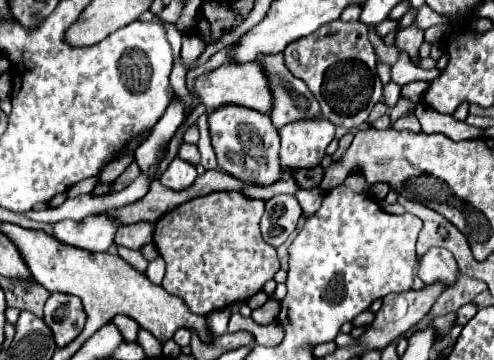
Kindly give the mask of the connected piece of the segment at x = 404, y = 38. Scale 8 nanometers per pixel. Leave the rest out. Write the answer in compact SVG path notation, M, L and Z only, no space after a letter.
M415 22L396 33L395 45L411 56L413 64L419 64L417 50L419 50L421 44L423 44L423 30Z

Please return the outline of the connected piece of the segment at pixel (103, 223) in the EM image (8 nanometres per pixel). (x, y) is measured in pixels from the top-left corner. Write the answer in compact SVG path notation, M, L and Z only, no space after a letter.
M87 216L87 220L61 220L53 224L51 236L55 236L61 244L75 246L89 252L107 252L113 244L113 236L117 232L117 222L109 216Z

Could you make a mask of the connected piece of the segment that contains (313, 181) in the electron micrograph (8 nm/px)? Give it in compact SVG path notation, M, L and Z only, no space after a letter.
M321 165L311 169L294 169L293 178L301 189L312 189L320 186L324 171Z

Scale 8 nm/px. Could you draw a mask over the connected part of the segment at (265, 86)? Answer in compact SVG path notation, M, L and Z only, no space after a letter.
M249 62L249 64L223 64L217 70L213 70L207 76L199 76L195 80L195 90L201 96L201 102L209 108L209 110L217 110L221 106L227 104L235 104L235 106L243 106L243 108L251 108L257 112L265 112L269 114L273 108L273 96L271 96L271 88L269 88L269 80L261 68L259 62Z

